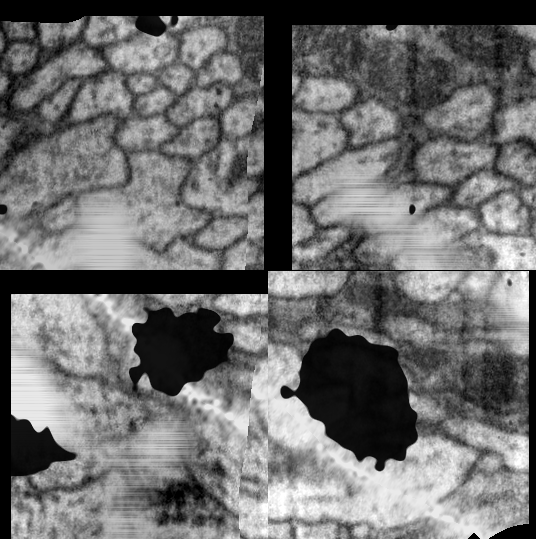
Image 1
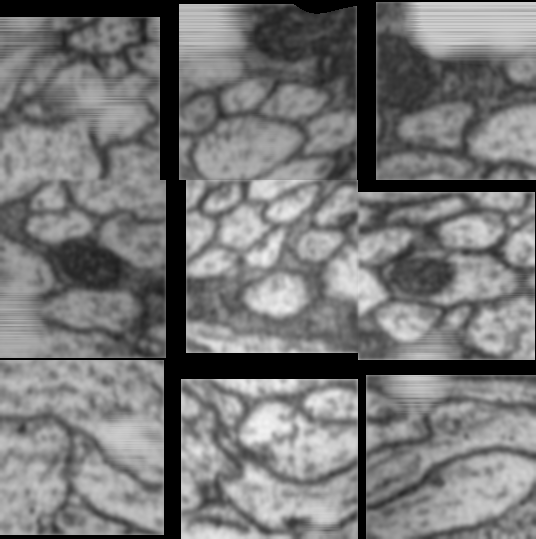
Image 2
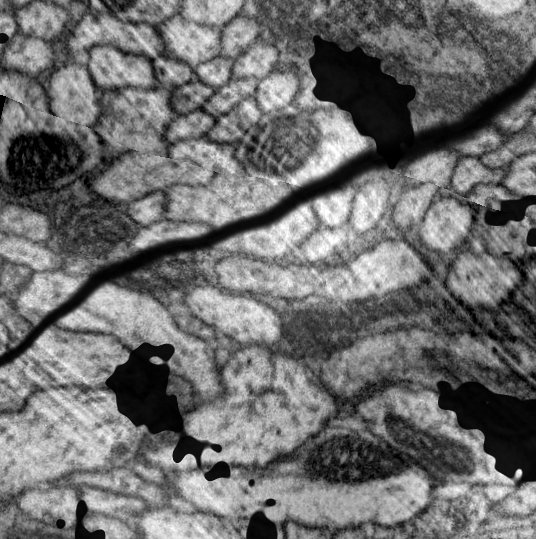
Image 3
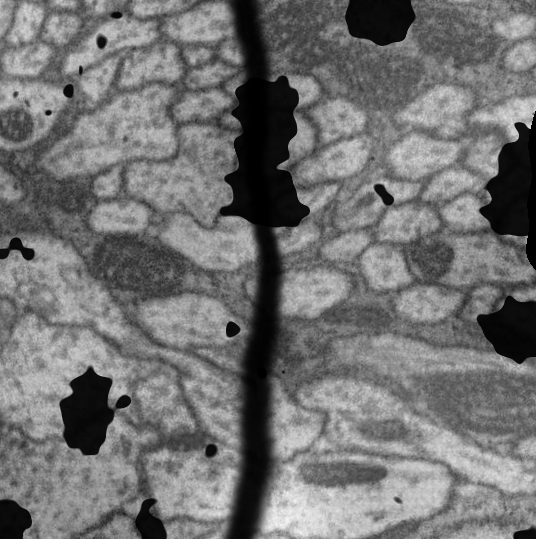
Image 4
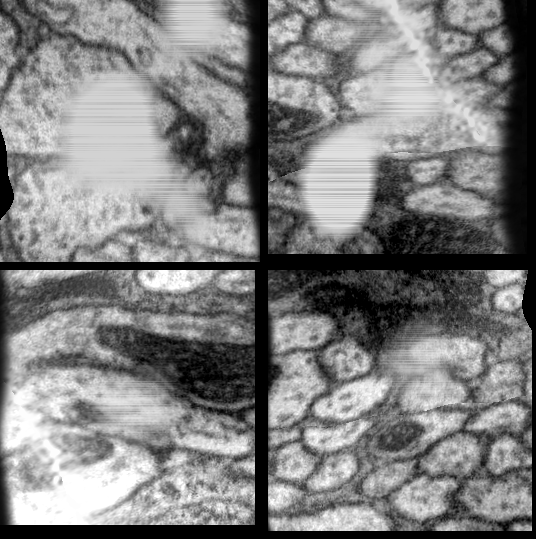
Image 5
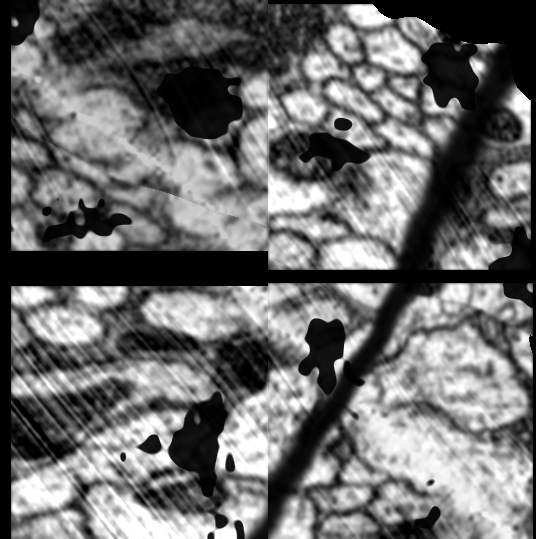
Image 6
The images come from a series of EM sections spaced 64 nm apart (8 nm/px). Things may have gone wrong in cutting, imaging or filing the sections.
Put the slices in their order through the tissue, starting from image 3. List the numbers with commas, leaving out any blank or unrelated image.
3, 5, 6, 4, 1, 2

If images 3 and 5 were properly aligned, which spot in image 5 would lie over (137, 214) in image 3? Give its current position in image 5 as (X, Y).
(428, 172)

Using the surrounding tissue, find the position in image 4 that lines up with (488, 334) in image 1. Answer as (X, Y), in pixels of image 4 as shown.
(483, 358)

